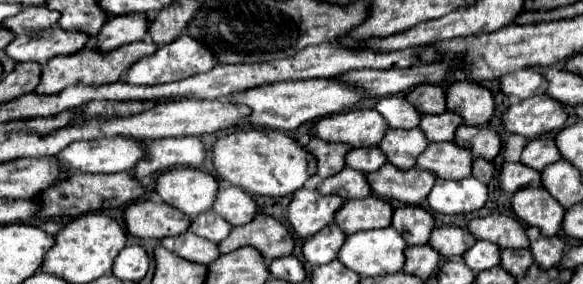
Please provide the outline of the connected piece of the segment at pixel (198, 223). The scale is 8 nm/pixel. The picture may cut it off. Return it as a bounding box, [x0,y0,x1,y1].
[190,210,232,242]

